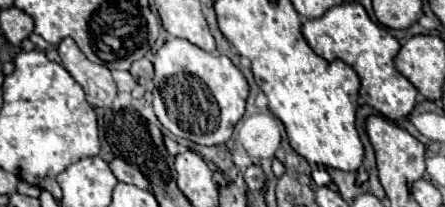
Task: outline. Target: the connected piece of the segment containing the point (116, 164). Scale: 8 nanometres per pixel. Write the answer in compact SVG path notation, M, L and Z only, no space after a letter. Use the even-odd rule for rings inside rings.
M115 158L115 160L111 162L111 168L113 168L117 180L121 180L121 182L125 182L125 184L133 184L133 186L137 186L137 188L141 188L141 190L151 190L149 180L147 180L137 168L129 166L127 162Z

